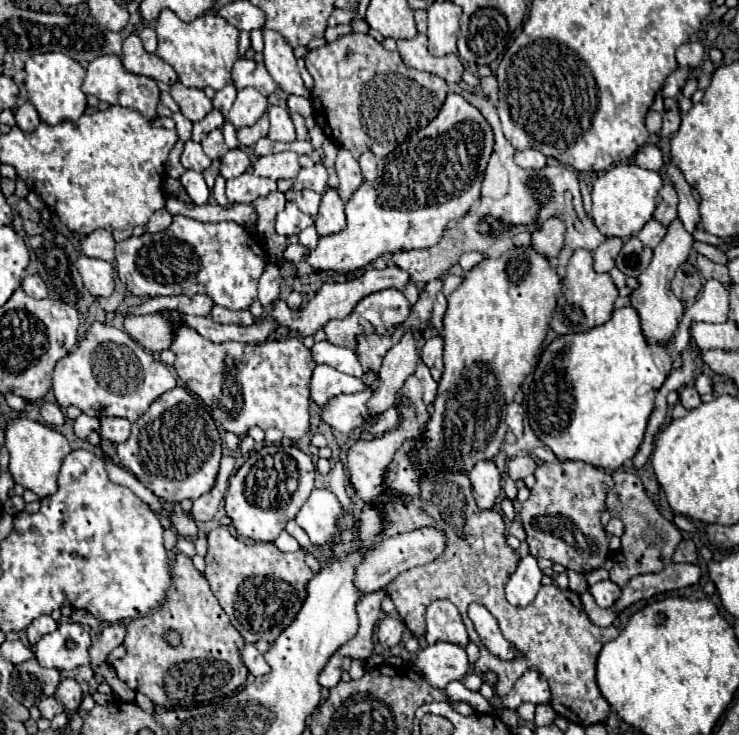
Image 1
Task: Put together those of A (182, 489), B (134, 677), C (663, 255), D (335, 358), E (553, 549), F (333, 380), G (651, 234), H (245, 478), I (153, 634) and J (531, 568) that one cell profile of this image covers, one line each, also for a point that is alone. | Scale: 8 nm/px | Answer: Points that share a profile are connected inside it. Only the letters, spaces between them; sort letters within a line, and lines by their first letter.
A
B I
C
D
E
F
G
H
J

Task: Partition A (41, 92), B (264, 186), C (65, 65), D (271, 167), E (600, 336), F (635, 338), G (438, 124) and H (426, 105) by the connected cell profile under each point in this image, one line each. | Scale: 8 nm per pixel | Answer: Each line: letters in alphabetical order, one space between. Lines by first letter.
A C
B
D
E F
G
H

